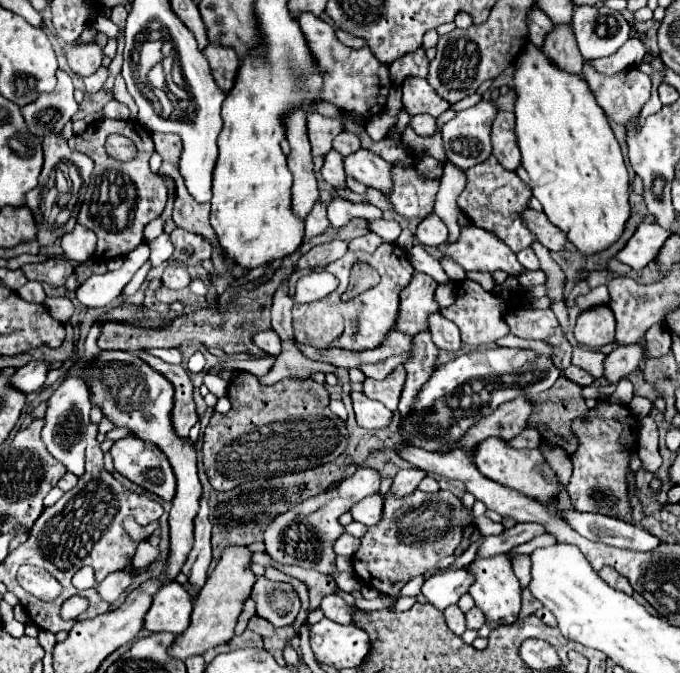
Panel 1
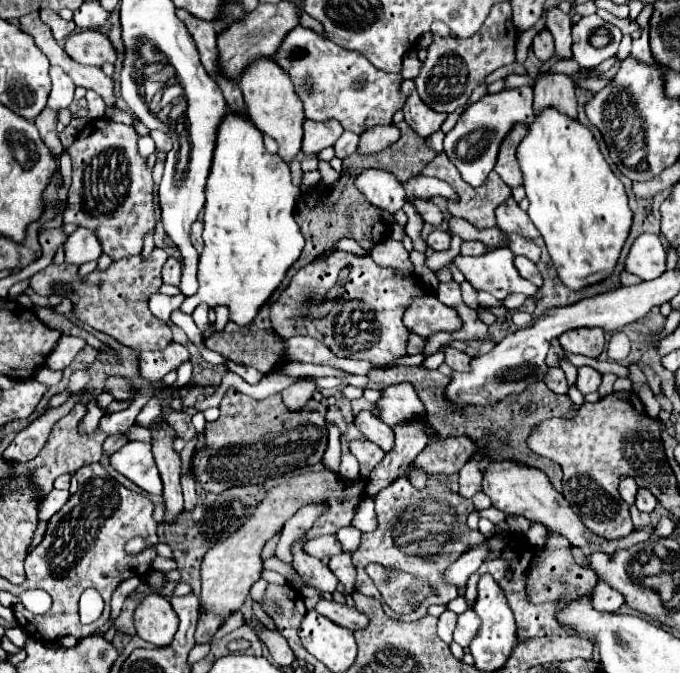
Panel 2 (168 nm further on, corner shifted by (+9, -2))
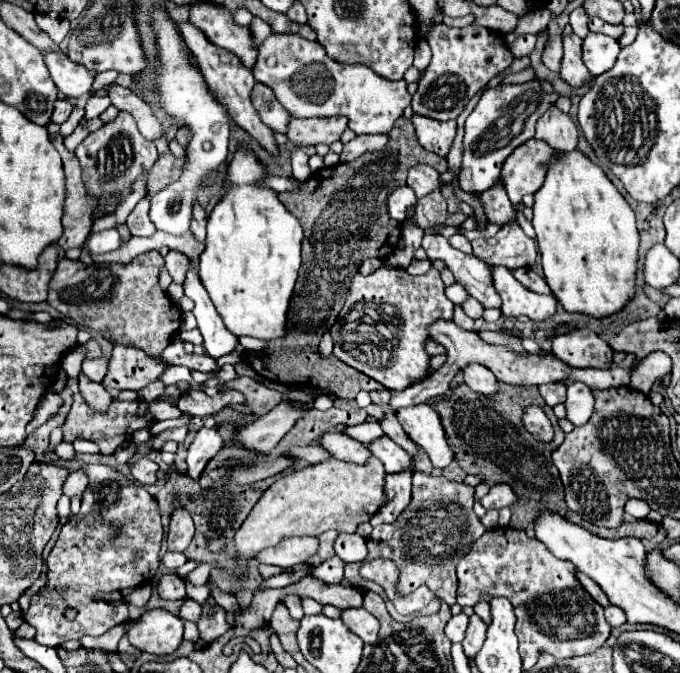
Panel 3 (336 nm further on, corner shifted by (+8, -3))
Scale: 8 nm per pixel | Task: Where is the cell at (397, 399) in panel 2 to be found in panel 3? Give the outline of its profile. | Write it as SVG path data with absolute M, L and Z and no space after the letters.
M428 404L400 408L396 416L404 432L428 454L434 468L446 468L452 462L454 454L446 444L440 418Z

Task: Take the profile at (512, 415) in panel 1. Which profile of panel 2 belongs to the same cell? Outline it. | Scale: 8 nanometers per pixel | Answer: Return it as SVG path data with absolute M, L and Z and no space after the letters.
M463 437L455 439L437 439L431 441L421 455L413 461L409 469L423 469L429 475L453 475L459 473L459 469L467 463L467 459L473 455L473 443Z

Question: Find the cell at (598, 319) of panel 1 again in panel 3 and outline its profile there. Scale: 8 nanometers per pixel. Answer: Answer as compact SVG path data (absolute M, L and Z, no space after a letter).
M578 328L556 336L552 342L552 352L572 368L608 368L612 362L612 348L588 328Z

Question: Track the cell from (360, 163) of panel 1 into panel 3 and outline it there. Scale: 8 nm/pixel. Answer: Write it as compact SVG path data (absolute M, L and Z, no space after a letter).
M410 186L394 188L394 192L390 192L386 204L388 204L390 216L392 216L394 220L398 220L398 222L404 222L404 220L408 218L406 210L416 204L416 196L414 196L414 192L412 192Z

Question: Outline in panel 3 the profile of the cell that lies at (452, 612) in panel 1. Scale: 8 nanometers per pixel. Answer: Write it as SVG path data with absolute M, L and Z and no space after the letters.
M458 614L458 616L452 616L444 628L444 634L446 638L454 644L454 642L462 642L464 640L464 632L466 632L466 626L468 626L468 616L466 614Z

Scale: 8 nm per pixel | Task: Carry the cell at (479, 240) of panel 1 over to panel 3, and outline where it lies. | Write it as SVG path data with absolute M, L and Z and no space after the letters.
M492 266L494 288L502 298L504 316L528 316L530 320L546 320L556 312L552 294L538 294L524 288L508 268Z

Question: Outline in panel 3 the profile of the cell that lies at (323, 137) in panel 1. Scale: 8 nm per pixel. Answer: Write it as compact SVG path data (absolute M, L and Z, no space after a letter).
M332 116L332 118L292 118L288 128L288 140L298 148L308 148L316 144L330 146L332 142L340 140L342 132L346 130L348 120L344 116Z

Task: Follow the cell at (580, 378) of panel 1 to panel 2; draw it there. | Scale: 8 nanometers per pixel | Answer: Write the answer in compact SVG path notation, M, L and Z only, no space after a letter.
M551 367L551 369L547 369L547 373L545 373L543 381L545 381L545 385L547 385L547 387L549 387L553 393L557 393L557 395L567 393L565 373L563 373L559 367Z

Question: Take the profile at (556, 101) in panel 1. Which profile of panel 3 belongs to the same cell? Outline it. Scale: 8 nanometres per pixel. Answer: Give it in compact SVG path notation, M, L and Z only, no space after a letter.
M554 152L548 162L546 180L534 194L532 226L536 230L546 282L568 312L584 312L602 318L622 310L624 304L634 296L636 256L640 244L634 212L604 170L596 166L584 152Z

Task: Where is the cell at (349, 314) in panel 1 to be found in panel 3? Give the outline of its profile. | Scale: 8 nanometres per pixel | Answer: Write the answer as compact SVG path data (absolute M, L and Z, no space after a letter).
M378 268L368 276L362 276L356 272L348 298L344 302L342 314L338 316L338 322L330 328L332 340L334 340L334 356L348 366L364 372L366 376L378 380L390 390L404 390L412 382L420 380L428 372L428 360L430 356L424 352L424 340L428 338L428 324L432 324L438 318L452 318L454 304L444 294L444 284L440 280L440 272L432 268L430 272L422 276L412 276L402 268L388 270Z

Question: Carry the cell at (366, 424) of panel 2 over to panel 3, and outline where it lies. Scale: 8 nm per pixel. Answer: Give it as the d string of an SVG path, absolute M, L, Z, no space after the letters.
M386 434L380 436L380 438L376 438L376 440L372 440L368 444L368 448L370 448L372 456L376 456L384 464L386 472L390 472L390 474L392 472L400 472L404 468L412 468L410 456Z

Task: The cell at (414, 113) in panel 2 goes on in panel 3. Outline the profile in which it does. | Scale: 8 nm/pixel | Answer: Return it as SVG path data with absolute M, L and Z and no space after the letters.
M412 116L412 124L416 128L416 136L420 140L420 144L430 150L436 152L440 156L446 156L450 150L450 144L456 136L456 120L448 120L448 122L440 122L440 120L430 120L426 116Z

